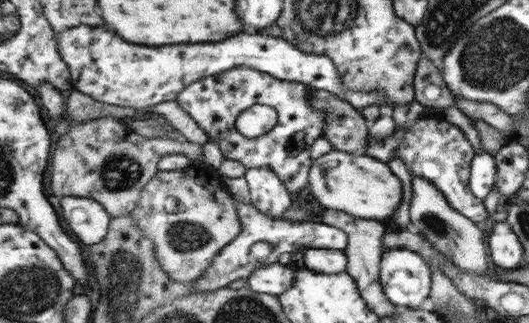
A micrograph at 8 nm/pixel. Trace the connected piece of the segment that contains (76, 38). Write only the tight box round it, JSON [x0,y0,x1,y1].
[56,25,385,111]

